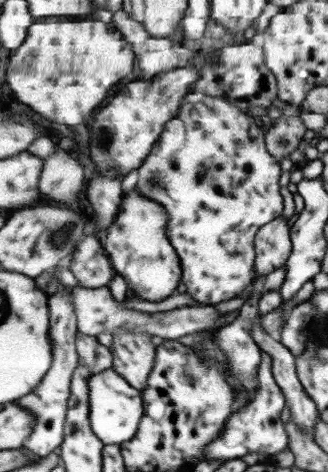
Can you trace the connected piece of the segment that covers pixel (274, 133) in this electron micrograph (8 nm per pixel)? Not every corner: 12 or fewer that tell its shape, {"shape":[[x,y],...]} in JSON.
{"shape":[[280,115],[266,133],[278,161],[289,158],[308,129],[300,115]]}

